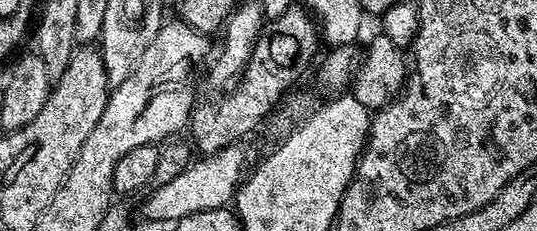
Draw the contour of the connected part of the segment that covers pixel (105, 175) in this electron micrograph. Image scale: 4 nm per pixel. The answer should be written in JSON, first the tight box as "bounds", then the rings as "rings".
{"bounds":[52,20,212,214],"rings":[[[181,20],[167,21],[159,28],[155,39],[146,48],[144,56],[140,57],[134,71],[123,83],[111,89],[110,99],[104,108],[104,116],[100,116],[92,136],[84,140],[80,156],[74,161],[74,166],[59,188],[62,194],[66,194],[66,198],[58,198],[58,202],[52,199],[54,206],[86,206],[86,214],[94,214],[94,210],[98,210],[98,214],[105,214],[115,197],[113,176],[120,156],[124,156],[124,152],[132,152],[132,148],[137,146],[148,146],[173,139],[175,137],[173,134],[177,130],[187,129],[190,115],[196,106],[194,89],[198,86],[198,69],[202,65],[202,69],[207,65],[212,54],[210,42],[211,39],[207,35],[193,30],[188,23]]]}

